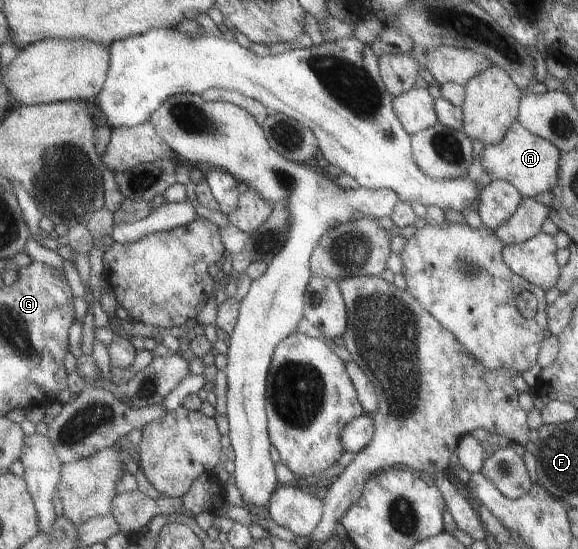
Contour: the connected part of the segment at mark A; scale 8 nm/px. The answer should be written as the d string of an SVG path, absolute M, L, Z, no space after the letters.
M518 121L510 125L499 144L484 145L479 155L479 161L492 181L505 181L527 198L544 193L557 185L557 175L560 173L558 159L561 159L558 147L534 135Z

